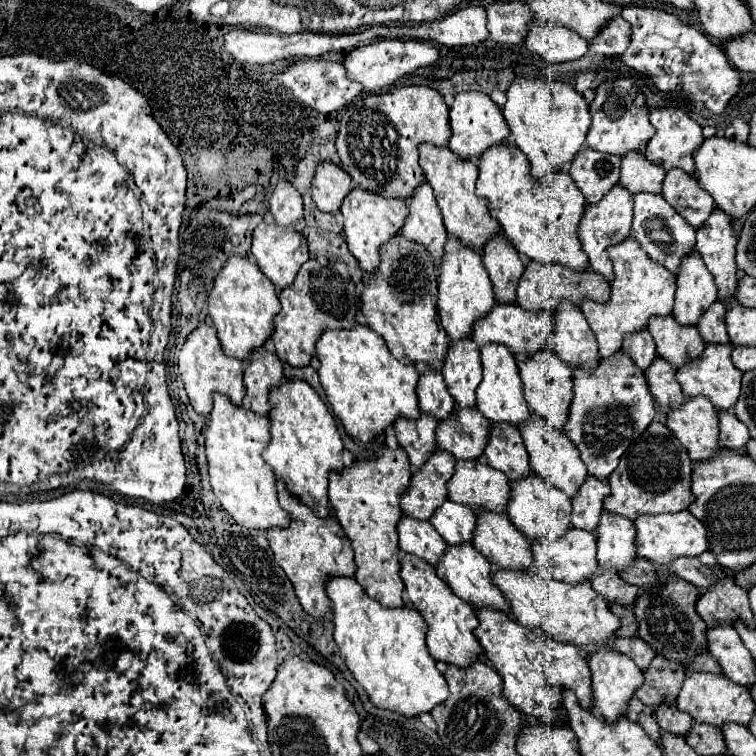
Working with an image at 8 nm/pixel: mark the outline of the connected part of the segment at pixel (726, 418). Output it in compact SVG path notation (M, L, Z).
M719 409L717 417L719 417L719 443L735 451L745 451L749 429L731 411Z

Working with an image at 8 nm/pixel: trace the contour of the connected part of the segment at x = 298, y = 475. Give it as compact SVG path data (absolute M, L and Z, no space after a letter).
M285 379L269 393L271 411L271 441L263 451L263 459L271 465L277 479L285 481L289 491L305 505L311 505L317 515L329 513L327 477L333 469L343 467L343 441L337 423L317 391L303 379Z

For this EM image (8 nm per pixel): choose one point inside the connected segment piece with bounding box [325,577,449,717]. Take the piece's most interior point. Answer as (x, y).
(384, 648)

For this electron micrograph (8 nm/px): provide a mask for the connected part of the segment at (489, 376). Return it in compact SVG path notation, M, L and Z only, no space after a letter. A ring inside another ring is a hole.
M483 345L481 347L481 363L483 363L483 381L477 387L477 409L489 419L489 423L507 421L513 425L523 423L529 417L529 407L523 399L523 387L515 357L505 345Z

